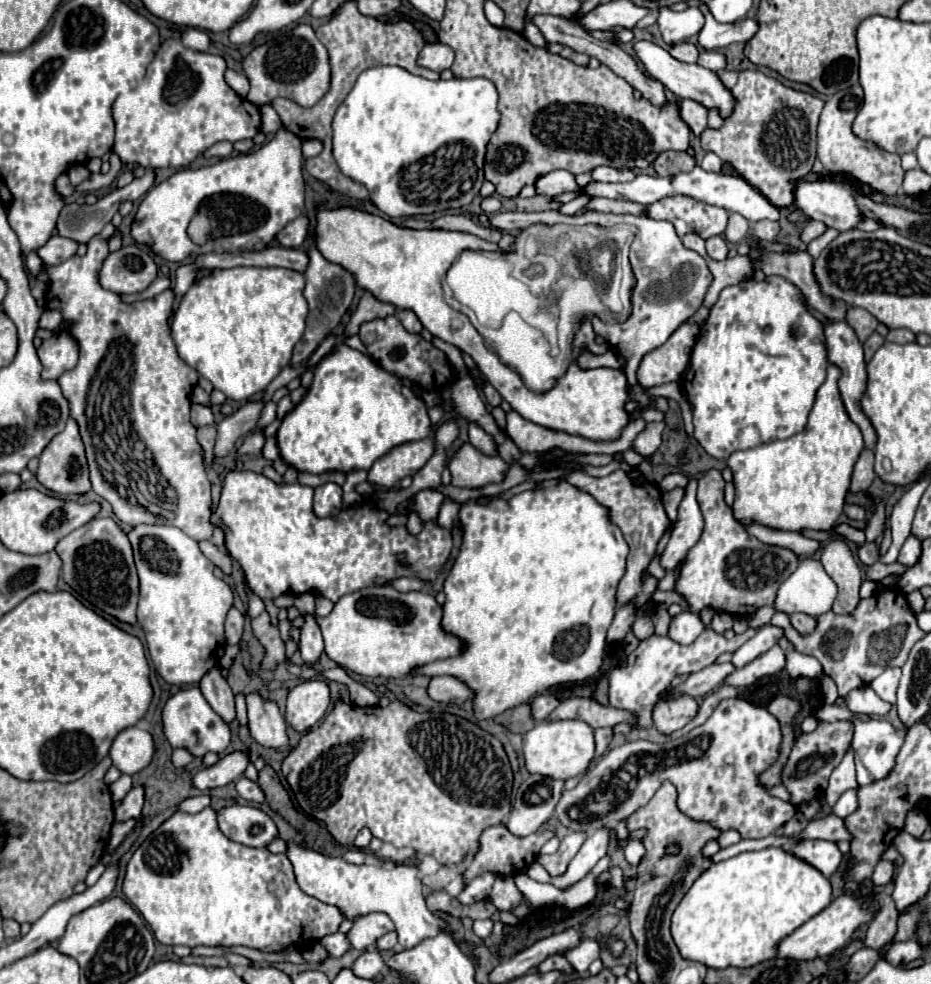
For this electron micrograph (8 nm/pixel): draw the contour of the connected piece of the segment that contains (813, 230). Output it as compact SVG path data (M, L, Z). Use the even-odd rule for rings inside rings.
M809 220L809 224L803 228L803 232L801 232L801 240L805 242L805 244L809 244L813 238L817 238L819 234L823 234L823 230L825 230L827 226L823 224L823 222L819 222L819 220Z

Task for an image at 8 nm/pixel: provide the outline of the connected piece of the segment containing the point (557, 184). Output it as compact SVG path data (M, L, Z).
M553 170L553 172L547 172L547 174L537 178L535 190L541 196L557 196L557 194L563 194L563 192L577 190L577 184L575 184L575 176L571 172Z

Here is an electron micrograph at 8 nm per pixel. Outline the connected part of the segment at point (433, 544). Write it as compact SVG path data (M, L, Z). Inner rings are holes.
M231 470L223 478L219 502L215 510L211 510L211 524L221 526L225 534L225 550L233 560L241 564L249 590L259 598L263 600L277 598L285 592L291 594L315 592L327 596L331 602L337 602L339 596L349 594L351 590L361 590L363 586L379 586L397 576L415 576L429 582L435 580L435 576L439 574L439 570L443 568L445 560L451 554L451 532L439 528L433 522L443 498L445 496L435 490L421 490L415 494L415 508L419 516L425 520L425 528L421 534L411 536L407 534L405 526L397 526L397 528L387 526L385 518L389 514L371 506L371 502L341 510L339 516L335 518L317 518L311 508L313 490L309 490L307 486L301 484L281 486L257 472ZM399 552L407 554L407 562L411 564L409 568L397 564L395 556Z

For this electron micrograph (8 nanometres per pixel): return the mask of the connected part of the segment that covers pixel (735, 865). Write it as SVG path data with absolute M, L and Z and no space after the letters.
M765 848L757 852L741 852L729 860L711 864L689 888L671 916L671 936L685 960L695 960L707 968L755 966L769 960L777 952L779 940L795 928L819 914L831 902L829 880L811 864L799 860L783 848Z

